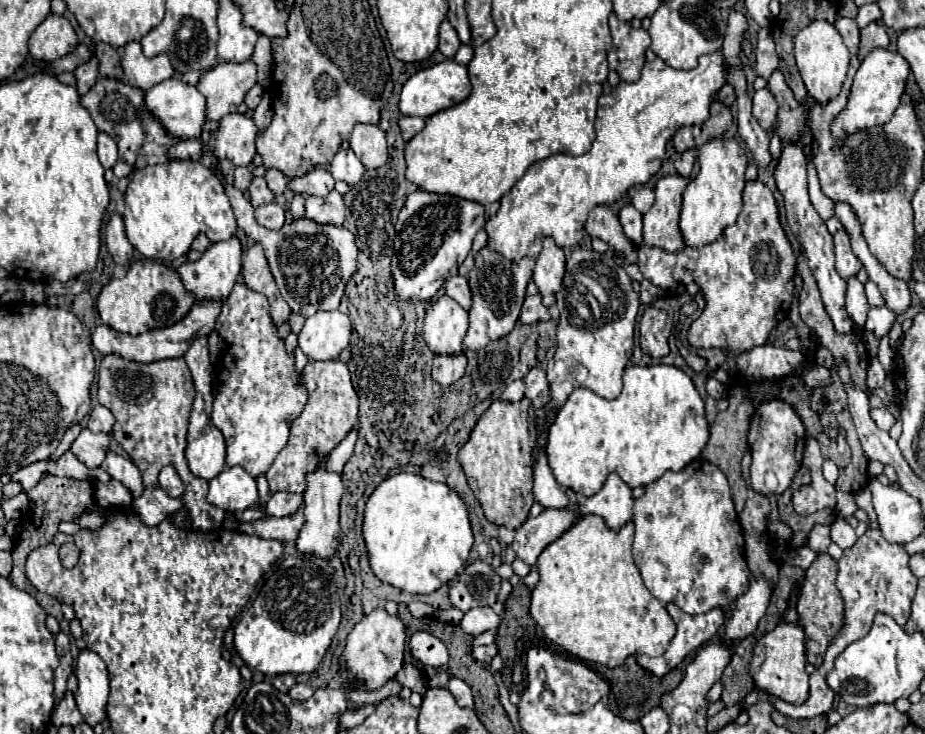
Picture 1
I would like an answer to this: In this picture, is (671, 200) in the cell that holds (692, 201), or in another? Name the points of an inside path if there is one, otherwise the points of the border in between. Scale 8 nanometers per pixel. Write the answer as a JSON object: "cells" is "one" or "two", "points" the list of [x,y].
{"cells":"two","points":[[686,247],[679,228],[679,220],[682,208],[682,195],[687,187],[688,179]]}

